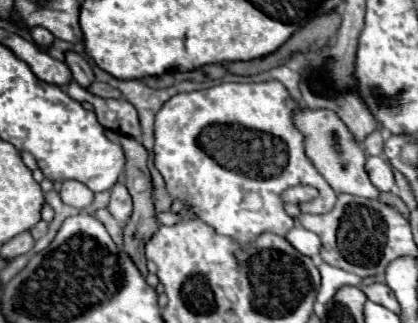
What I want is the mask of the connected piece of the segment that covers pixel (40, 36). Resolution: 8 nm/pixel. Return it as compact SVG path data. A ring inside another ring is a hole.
M35 26L35 28L31 28L29 30L29 34L31 34L31 38L41 46L41 48L45 48L45 46L49 46L53 40L55 40L55 36L47 30L47 28L41 28L41 26Z

